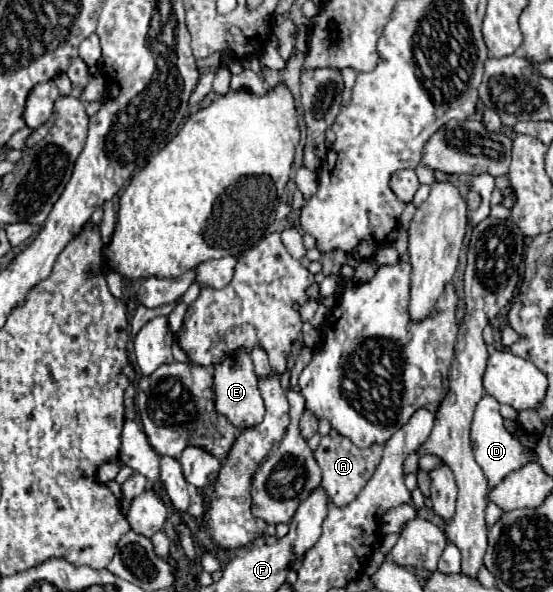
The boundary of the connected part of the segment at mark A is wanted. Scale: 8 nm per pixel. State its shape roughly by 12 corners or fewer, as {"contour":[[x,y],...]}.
{"contour":[[324,435],[314,457],[336,505],[352,503],[382,461],[382,445],[360,449]]}

